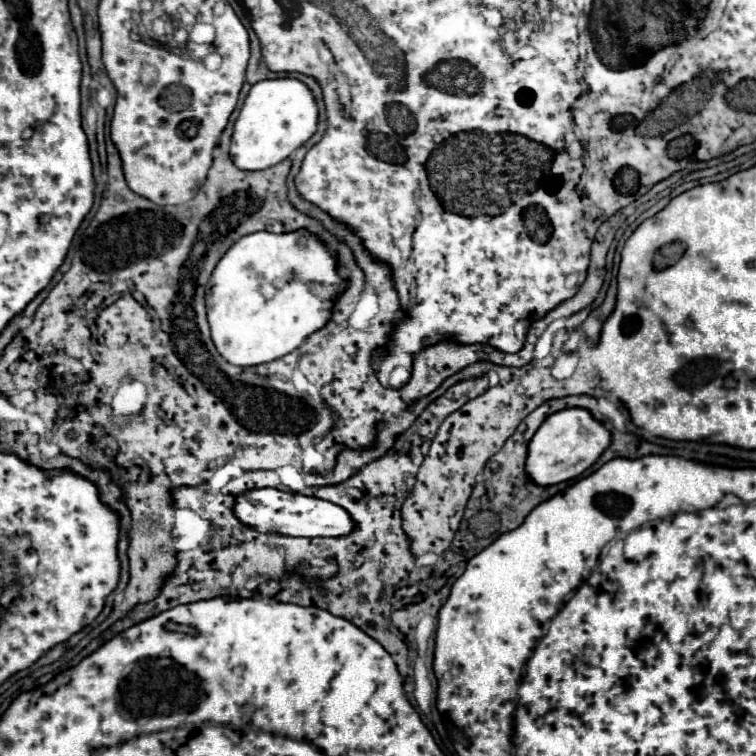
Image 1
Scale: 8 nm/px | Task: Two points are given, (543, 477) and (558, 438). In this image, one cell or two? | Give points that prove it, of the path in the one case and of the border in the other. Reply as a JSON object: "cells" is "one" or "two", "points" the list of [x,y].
{"cells":"one","points":[[550,458]]}

